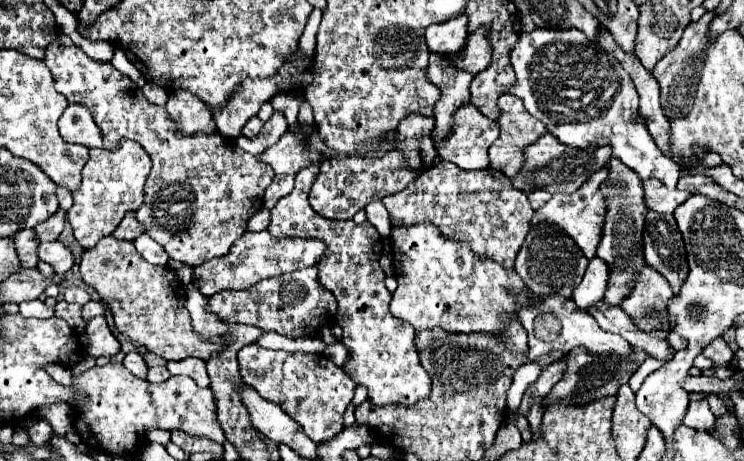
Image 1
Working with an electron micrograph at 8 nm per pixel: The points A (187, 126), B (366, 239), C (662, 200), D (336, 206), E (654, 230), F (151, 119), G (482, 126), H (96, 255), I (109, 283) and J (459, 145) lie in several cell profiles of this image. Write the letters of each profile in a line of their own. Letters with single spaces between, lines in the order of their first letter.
A
B
C
D
E
F
G J
H I

